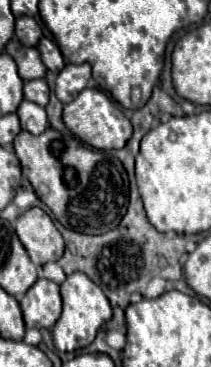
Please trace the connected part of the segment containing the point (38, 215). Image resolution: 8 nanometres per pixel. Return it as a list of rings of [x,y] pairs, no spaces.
[[[32,207],[16,219],[16,235],[36,267],[42,267],[48,261],[58,261],[64,253],[60,231],[40,207]]]

